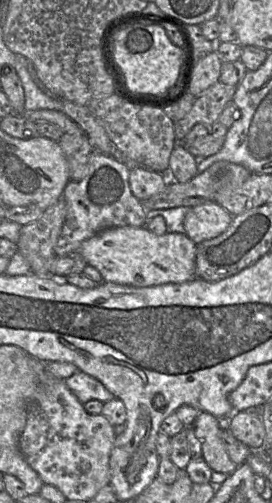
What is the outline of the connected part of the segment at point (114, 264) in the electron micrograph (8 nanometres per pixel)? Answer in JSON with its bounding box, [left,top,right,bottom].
[80,227,196,287]

